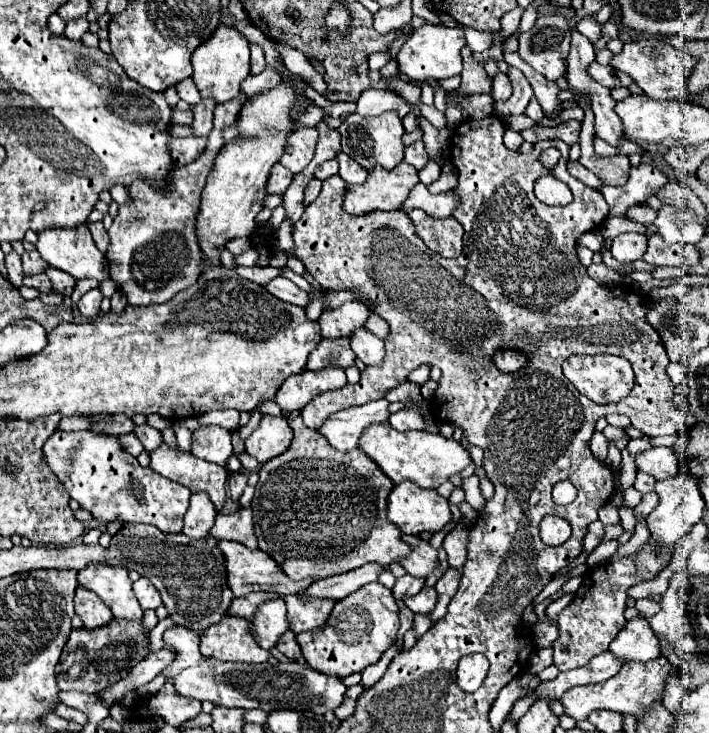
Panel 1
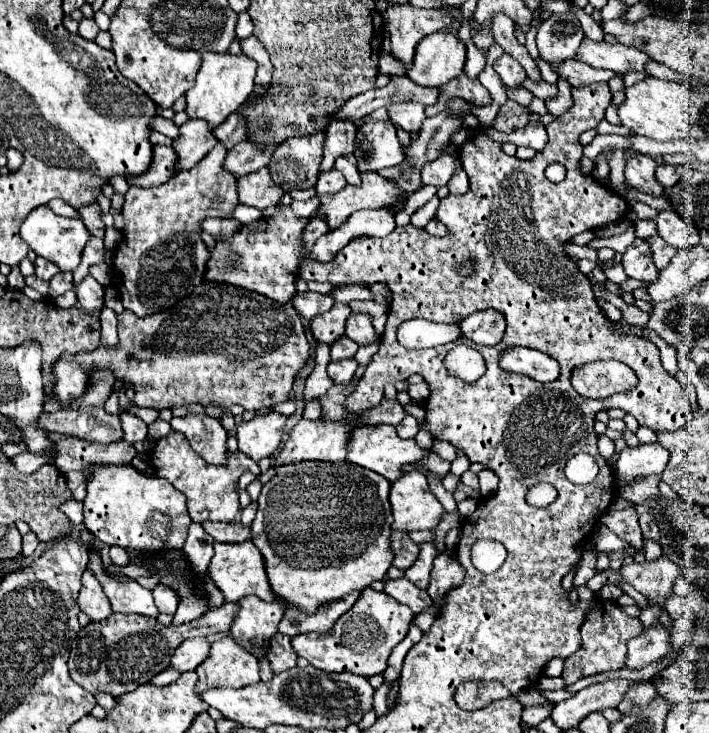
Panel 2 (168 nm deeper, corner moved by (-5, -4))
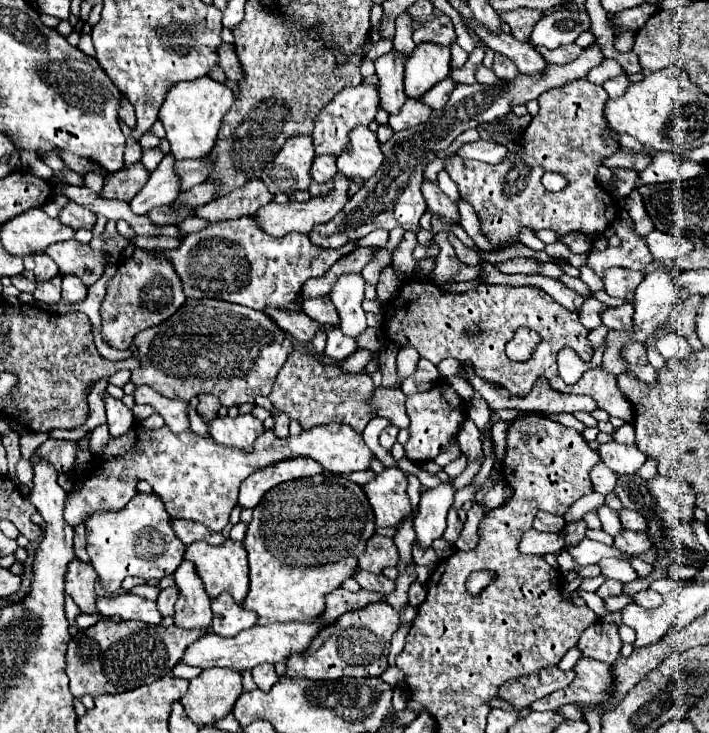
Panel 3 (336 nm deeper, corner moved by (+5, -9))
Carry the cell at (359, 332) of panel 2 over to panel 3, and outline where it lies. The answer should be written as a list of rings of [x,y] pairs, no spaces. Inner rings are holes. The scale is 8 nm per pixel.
[[[358,274],[342,276],[334,288],[330,290],[330,300],[336,306],[336,312],[340,314],[338,328],[344,336],[358,338],[368,326],[366,326],[366,312],[362,310],[364,300],[364,278]]]

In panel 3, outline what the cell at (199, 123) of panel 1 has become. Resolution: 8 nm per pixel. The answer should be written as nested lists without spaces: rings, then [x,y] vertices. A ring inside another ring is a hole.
[[[168,152],[160,166],[150,174],[148,184],[138,192],[138,196],[130,202],[130,208],[134,214],[146,214],[156,206],[170,204],[180,194],[180,176],[174,168],[176,158]]]

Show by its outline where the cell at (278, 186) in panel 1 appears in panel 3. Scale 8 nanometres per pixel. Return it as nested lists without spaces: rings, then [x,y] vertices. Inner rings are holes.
[[[262,180],[246,182],[244,186],[232,190],[232,194],[220,196],[196,210],[196,216],[206,218],[210,222],[252,216],[260,206],[266,206],[272,200],[272,194],[264,186]]]

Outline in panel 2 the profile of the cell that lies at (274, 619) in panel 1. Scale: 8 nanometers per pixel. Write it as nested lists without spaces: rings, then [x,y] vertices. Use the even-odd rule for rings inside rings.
[[[242,597],[232,623],[232,637],[250,641],[250,637],[272,637],[284,617],[286,607],[280,601],[258,601],[258,597]]]

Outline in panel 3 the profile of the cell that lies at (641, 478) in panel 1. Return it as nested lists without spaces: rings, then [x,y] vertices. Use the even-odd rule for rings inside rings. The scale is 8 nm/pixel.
[[[622,530],[618,536],[614,536],[614,546],[620,548],[626,554],[640,556],[646,550],[650,550],[652,542],[646,536],[646,532],[632,532],[632,530]]]

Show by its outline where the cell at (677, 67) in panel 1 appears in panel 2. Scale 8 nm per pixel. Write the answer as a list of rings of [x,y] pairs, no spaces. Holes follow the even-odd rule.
[[[584,39],[576,53],[578,61],[584,61],[592,67],[610,69],[614,73],[630,73],[630,71],[644,71],[644,65],[650,57],[638,49],[630,49],[620,43],[606,43],[606,41],[590,41]]]

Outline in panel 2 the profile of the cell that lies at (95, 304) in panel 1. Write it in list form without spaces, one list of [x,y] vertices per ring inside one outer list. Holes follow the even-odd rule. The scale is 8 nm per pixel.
[[[86,275],[76,287],[76,297],[78,297],[78,305],[88,311],[88,313],[98,313],[102,309],[102,303],[104,303],[104,287],[92,277],[92,275]]]

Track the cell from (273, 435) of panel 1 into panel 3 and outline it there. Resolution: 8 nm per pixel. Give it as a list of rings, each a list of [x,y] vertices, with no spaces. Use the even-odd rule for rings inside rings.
[[[252,414],[236,418],[216,418],[208,424],[210,436],[222,446],[238,446],[238,450],[252,450],[252,444],[264,434],[264,424]]]

